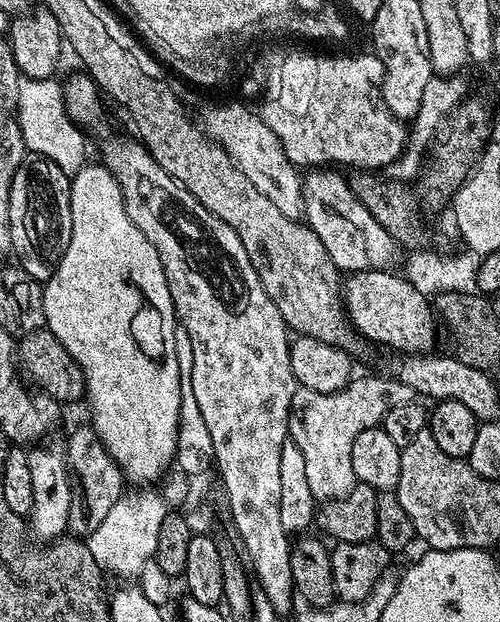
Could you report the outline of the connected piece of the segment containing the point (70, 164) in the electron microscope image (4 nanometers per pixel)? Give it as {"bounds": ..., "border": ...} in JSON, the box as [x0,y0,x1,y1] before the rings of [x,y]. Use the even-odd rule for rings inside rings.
{"bounds":[16,77,87,177],"border":[[[20,77],[16,83],[16,102],[16,122],[20,127],[25,148],[31,154],[57,163],[69,177],[87,164],[86,139],[83,135],[85,132],[69,117],[61,82],[56,82],[52,77],[46,80]]]}

